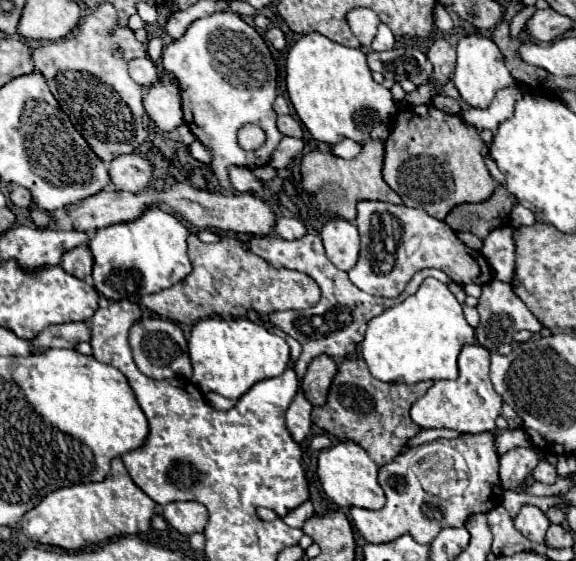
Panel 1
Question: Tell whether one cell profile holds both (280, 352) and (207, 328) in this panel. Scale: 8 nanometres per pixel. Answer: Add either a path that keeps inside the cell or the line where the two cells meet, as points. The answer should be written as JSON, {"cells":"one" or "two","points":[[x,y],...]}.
{"cells":"one","points":[[282,349],[260,337],[247,349],[226,344]]}

